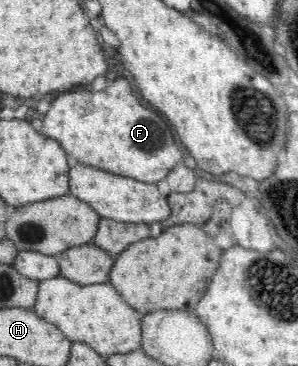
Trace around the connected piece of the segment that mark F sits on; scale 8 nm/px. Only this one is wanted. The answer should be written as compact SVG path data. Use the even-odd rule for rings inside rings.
M126 78L114 80L102 92L60 94L41 119L39 132L57 140L68 156L115 175L154 184L165 179L182 158L166 118L142 106Z

